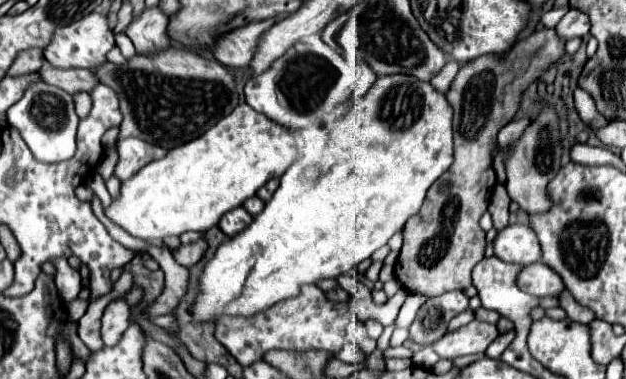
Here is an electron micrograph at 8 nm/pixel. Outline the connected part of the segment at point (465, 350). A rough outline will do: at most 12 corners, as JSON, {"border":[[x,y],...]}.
{"border":[[471,321],[433,349],[443,359],[483,355],[497,327]]}

